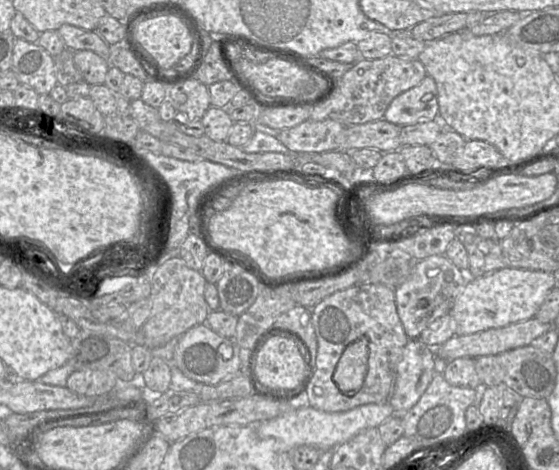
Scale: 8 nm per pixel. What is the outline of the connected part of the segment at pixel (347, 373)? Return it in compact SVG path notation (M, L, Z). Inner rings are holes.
M361 337L342 353L333 374L337 387L345 395L354 395L362 387L368 372L368 339Z

